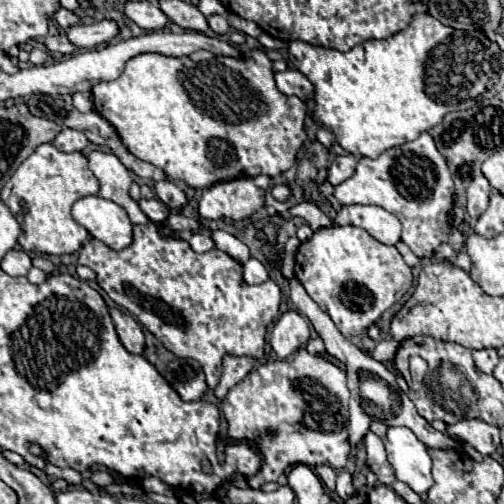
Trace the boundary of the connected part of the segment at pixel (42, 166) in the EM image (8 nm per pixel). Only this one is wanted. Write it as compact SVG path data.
M52 143L40 145L12 175L8 185L2 191L2 201L10 207L12 215L22 227L18 243L28 253L46 253L46 255L64 255L78 251L84 241L90 239L90 233L78 225L72 215L72 203L86 195L96 195L100 183L88 167L88 159L74 151L62 153Z

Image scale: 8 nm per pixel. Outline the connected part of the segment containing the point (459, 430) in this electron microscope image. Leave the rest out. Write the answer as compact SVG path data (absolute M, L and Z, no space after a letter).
M464 419L456 425L446 425L442 421L432 421L432 427L448 435L460 437L464 443L470 443L482 455L494 455L500 449L500 429L488 425L480 419Z

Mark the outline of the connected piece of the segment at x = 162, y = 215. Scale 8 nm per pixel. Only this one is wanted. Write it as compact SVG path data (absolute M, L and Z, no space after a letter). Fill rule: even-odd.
M140 199L138 205L140 205L140 209L142 209L154 223L162 223L162 221L168 217L168 213L170 213L170 209L168 209L162 201L158 201L158 199Z

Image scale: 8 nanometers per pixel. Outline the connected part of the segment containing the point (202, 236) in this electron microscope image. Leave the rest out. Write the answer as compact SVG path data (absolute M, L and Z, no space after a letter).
M196 231L192 235L192 239L190 239L190 245L192 245L192 249L196 253L206 253L206 251L210 251L210 249L216 247L214 245L214 239L208 233L204 233L204 231Z

